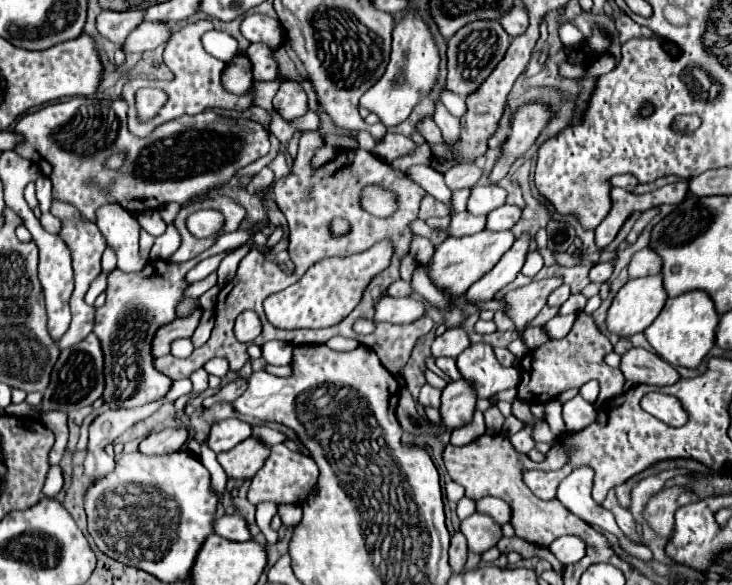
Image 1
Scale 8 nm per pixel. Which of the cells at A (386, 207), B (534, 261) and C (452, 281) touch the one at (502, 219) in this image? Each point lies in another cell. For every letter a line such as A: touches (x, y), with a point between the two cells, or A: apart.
A: apart
B: apart
C: touches (496, 231)

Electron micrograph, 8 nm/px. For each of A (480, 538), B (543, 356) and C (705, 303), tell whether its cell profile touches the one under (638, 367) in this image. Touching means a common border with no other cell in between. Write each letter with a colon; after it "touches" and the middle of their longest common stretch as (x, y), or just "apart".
A: apart
B: touches (622, 374)
C: touches (664, 359)

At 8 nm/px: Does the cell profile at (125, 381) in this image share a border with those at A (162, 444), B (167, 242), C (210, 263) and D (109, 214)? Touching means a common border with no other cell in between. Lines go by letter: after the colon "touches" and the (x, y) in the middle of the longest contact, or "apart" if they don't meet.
A: apart
B: touches (157, 259)
C: touches (200, 261)
D: touches (129, 271)

